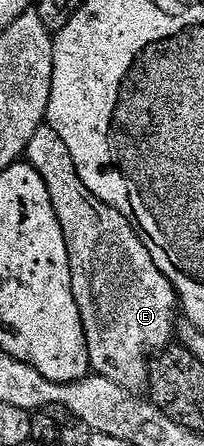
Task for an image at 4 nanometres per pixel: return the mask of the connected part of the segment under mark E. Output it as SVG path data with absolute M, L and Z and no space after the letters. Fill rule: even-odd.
M48 124L39 126L26 146L24 158L32 168L36 168L36 172L40 172L48 188L52 208L64 232L64 244L68 248L68 260L72 272L72 296L76 300L76 308L80 308L80 320L88 344L91 371L97 377L107 378L120 384L126 390L141 391L140 388L143 389L149 380L151 359L169 347L175 337L174 313L177 315L180 310L178 293L175 292L168 276L164 276L164 272L156 268L156 260L148 256L148 248L144 248L132 223L124 216L120 216L116 208L104 204L96 196L92 196L88 188L84 188L84 180L80 180L76 164L72 164L72 156L64 145L64 140L56 136L51 126Z

